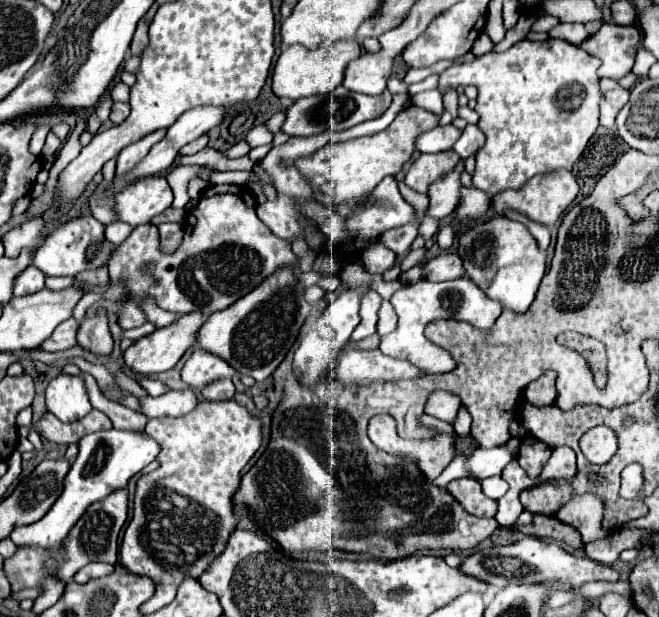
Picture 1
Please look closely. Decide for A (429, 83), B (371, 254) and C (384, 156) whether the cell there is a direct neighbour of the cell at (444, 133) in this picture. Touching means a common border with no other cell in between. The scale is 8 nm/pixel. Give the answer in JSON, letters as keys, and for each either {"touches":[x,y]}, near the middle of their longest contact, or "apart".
{"A":"apart","B":"apart","C":{"touches":[422,133]}}

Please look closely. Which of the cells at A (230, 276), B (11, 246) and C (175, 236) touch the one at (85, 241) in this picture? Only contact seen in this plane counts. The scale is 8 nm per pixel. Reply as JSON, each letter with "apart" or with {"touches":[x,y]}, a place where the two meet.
{"A":{"touches":[110,255]},"B":{"touches":[39,244]},"C":"apart"}

